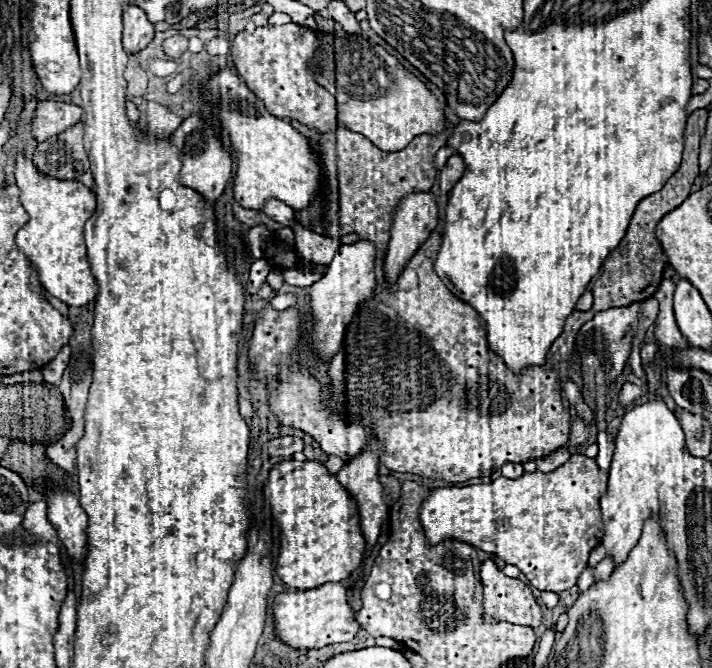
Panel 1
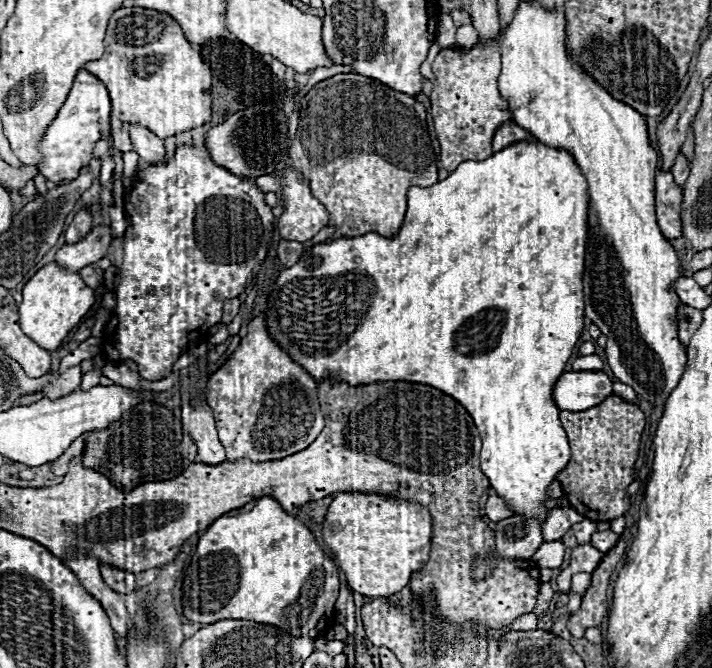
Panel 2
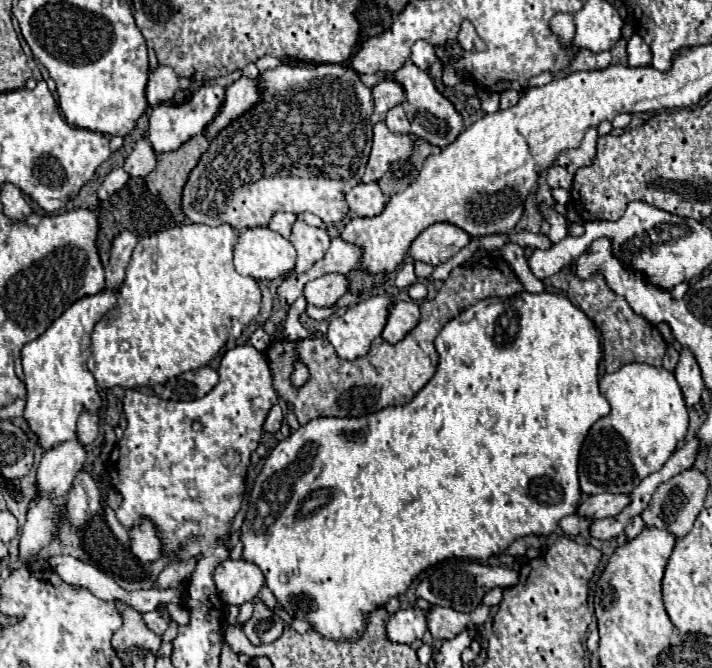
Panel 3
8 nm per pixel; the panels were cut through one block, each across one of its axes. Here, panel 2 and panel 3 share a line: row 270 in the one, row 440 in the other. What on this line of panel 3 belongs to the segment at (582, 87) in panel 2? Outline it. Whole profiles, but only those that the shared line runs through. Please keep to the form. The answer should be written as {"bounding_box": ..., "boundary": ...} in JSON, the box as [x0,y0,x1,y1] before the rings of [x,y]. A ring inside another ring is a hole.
{"bounding_box":[578,364,688,496],"boundary":[[[626,364],[618,372],[604,374],[600,380],[600,392],[610,402],[612,410],[590,428],[582,444],[578,464],[580,488],[590,496],[602,492],[632,492],[642,478],[660,470],[676,450],[676,444],[684,440],[688,430],[688,408],[674,374],[666,368],[654,368],[648,364]]]}

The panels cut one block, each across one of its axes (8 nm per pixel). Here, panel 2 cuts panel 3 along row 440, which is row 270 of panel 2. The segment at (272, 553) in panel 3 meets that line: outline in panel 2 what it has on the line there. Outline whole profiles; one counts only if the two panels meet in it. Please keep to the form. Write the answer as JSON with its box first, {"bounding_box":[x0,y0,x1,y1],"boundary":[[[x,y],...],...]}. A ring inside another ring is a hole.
{"bounding_box":[262,140,588,520],"boundary":[[[538,140],[536,142],[518,142],[518,144],[512,144],[500,152],[496,152],[494,156],[482,160],[482,162],[476,162],[476,160],[466,160],[462,162],[446,180],[440,180],[436,182],[434,186],[430,188],[418,188],[418,186],[412,186],[408,190],[408,212],[406,212],[406,218],[402,222],[402,228],[392,236],[392,238],[380,238],[378,232],[368,232],[364,236],[354,236],[354,238],[334,238],[330,244],[328,242],[322,242],[322,244],[314,244],[312,248],[304,248],[304,254],[298,258],[298,262],[290,268],[282,268],[274,286],[272,286],[272,292],[268,294],[268,300],[266,300],[266,306],[262,310],[264,314],[264,320],[266,320],[266,328],[268,328],[268,334],[276,340],[278,346],[282,346],[290,358],[300,364],[316,382],[322,382],[326,376],[328,378],[334,378],[336,382],[348,382],[350,386],[364,386],[364,384],[374,384],[374,382],[398,382],[398,380],[406,380],[406,382],[418,382],[418,384],[426,384],[426,386],[432,386],[432,388],[438,388],[442,392],[446,392],[448,396],[456,398],[466,410],[468,414],[474,418],[474,424],[480,432],[480,438],[482,438],[482,454],[480,454],[480,468],[482,472],[486,474],[486,478],[490,480],[490,486],[492,490],[504,498],[506,506],[518,514],[518,516],[524,516],[524,518],[536,518],[536,520],[546,520],[548,512],[544,508],[544,502],[548,500],[548,486],[556,480],[556,476],[566,468],[568,460],[570,460],[570,446],[568,446],[568,440],[566,440],[566,432],[564,428],[560,426],[560,420],[558,420],[558,408],[552,400],[552,390],[554,390],[554,384],[556,380],[562,376],[564,372],[564,366],[568,362],[568,358],[572,356],[572,350],[580,338],[580,332],[584,328],[584,302],[582,302],[582,272],[584,272],[584,252],[586,252],[586,216],[588,216],[588,192],[586,192],[586,180],[584,176],[580,174],[580,170],[576,168],[576,162],[572,160],[572,156],[564,150],[556,150],[556,148],[548,148],[544,144],[540,144]]]}

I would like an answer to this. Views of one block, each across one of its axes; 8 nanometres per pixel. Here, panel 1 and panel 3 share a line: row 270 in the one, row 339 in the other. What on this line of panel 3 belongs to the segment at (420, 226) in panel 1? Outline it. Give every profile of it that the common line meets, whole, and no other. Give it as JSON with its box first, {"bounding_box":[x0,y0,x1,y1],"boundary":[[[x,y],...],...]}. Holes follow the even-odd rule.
{"bounding_box":[382,302,420,344],"boundary":[[[394,302],[388,310],[388,322],[382,330],[382,338],[390,344],[400,342],[420,320],[420,310],[416,302]]]}

